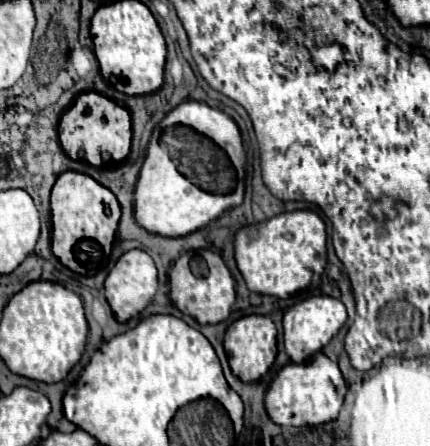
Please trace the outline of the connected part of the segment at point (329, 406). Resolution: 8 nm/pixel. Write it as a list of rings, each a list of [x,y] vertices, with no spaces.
[[[316,353],[312,363],[288,363],[280,369],[266,393],[266,411],[270,419],[282,427],[302,427],[328,423],[338,417],[346,395],[346,381],[338,363],[330,361],[324,353]]]

